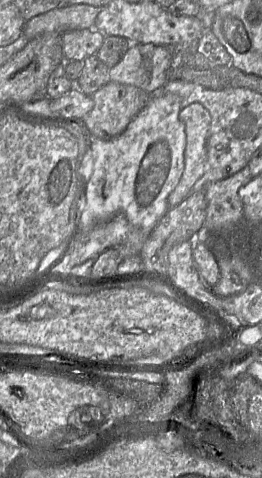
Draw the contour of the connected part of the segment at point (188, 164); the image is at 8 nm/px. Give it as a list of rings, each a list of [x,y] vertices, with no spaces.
[[[200,103],[181,108],[179,119],[185,126],[186,145],[184,170],[179,183],[167,198],[169,208],[175,207],[192,193],[193,185],[204,175],[207,162],[207,139],[211,115]]]

